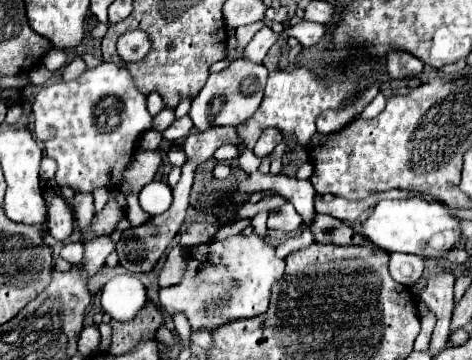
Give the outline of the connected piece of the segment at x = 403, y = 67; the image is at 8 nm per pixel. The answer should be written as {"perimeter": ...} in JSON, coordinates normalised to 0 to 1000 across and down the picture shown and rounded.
{"perimeter":[[[841,139],[841,144],[828,144],[820,156],[820,206],[828,217],[888,211],[896,200],[896,189],[900,189],[900,178],[888,161],[862,150],[862,144],[845,144]]]}

